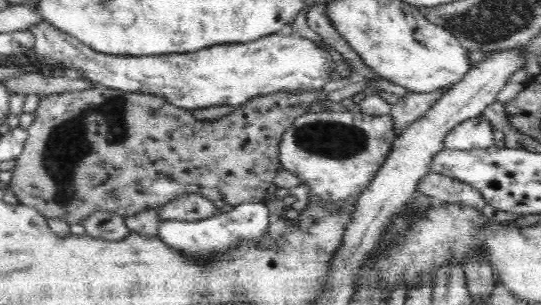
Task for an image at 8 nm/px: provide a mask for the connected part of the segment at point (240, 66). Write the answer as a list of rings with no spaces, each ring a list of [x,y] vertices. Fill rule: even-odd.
[[[36,26],[31,29],[35,37],[33,50],[37,61],[49,69],[77,69],[84,81],[105,85],[108,89],[121,89],[131,94],[149,94],[166,99],[173,106],[183,110],[205,110],[213,106],[242,106],[250,99],[259,98],[275,92],[304,92],[322,88],[335,73],[335,65],[328,52],[319,49],[309,39],[303,39],[292,33],[272,34],[258,42],[231,43],[207,47],[206,50],[187,54],[157,56],[123,57],[121,55],[100,54],[92,51],[88,45],[79,42],[71,35],[63,34],[51,26]]]

